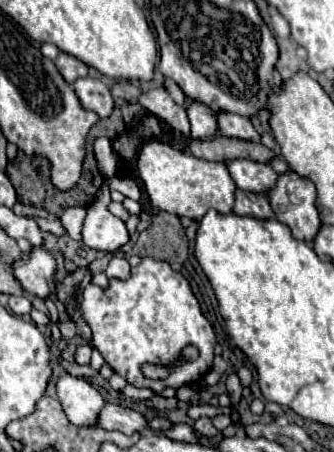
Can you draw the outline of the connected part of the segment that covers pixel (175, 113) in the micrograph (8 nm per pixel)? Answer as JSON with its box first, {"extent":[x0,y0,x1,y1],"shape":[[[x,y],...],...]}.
{"extent":[138,88,190,136],"shape":[[[154,88],[148,90],[146,94],[142,94],[138,98],[138,104],[142,108],[146,108],[148,112],[152,112],[154,116],[162,118],[164,122],[168,122],[174,130],[180,130],[184,136],[190,136],[190,122],[186,116],[186,110],[182,106],[178,106],[164,88]]]}

